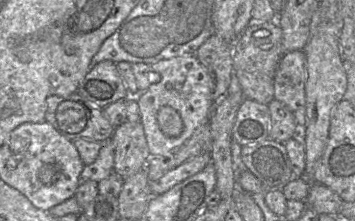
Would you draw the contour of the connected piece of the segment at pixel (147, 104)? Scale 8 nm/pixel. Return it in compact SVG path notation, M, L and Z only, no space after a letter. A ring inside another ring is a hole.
M195 55L180 56L161 60L151 65L151 71L159 74L160 80L151 83L147 90L136 95L139 107L139 121L143 125L150 157L171 153L182 145L202 124L208 122L213 103L210 91L209 76ZM170 106L179 112L182 121L182 132L176 137L166 136L157 122L158 110Z

